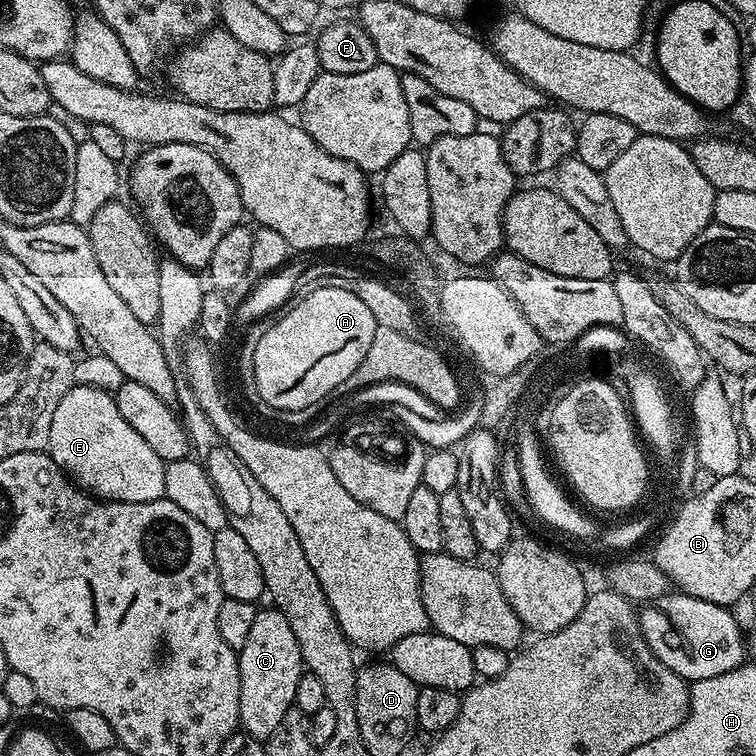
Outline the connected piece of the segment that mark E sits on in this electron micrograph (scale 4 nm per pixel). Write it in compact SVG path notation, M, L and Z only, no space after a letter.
M75 385L58 402L54 422L50 422L50 442L46 449L49 456L83 491L117 504L154 502L164 496L165 461L150 450L150 445L130 427L130 422L118 414L115 395L90 385Z

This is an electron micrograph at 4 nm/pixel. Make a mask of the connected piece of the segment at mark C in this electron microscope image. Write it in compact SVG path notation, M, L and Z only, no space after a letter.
M274 606L261 607L254 618L254 627L246 638L246 646L238 653L240 662L240 722L239 727L261 742L267 741L278 722L294 706L294 690L298 678L306 671L300 657L298 638L290 630L290 622Z

